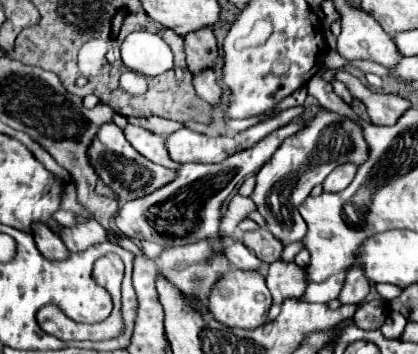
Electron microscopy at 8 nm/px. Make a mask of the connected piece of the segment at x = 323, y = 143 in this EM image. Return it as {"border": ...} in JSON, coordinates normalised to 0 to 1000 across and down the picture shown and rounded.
{"border":[[[773,308],[744,347],[734,347],[730,364],[691,387],[648,444],[648,455],[615,489],[615,523],[600,545],[600,568],[629,607],[639,653],[653,658],[653,669],[663,669],[682,698],[720,681],[734,658],[734,636],[730,624],[720,624],[711,585],[730,568],[754,523],[773,517],[773,506],[801,477],[801,466],[830,455],[849,466],[878,455],[878,404],[864,381],[864,364],[859,353],[835,347],[806,319]]]}

